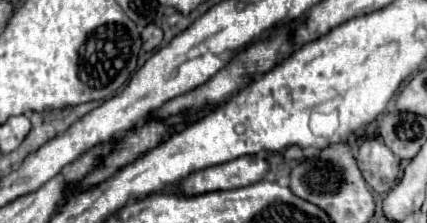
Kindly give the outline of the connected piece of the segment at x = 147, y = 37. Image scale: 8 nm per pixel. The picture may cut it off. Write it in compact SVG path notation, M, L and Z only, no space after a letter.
M154 23L146 25L142 31L142 49L144 51L152 51L162 43L162 29Z

